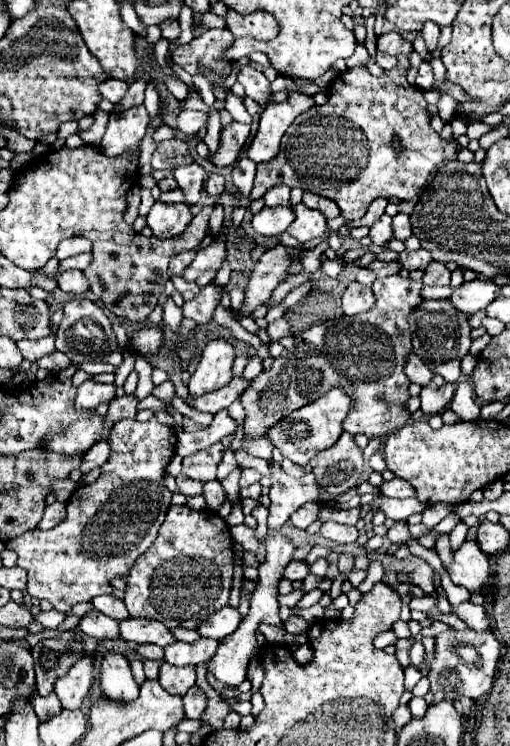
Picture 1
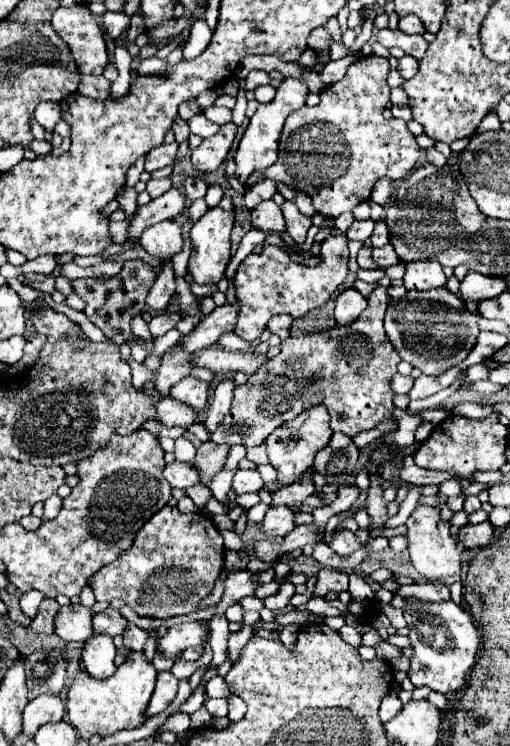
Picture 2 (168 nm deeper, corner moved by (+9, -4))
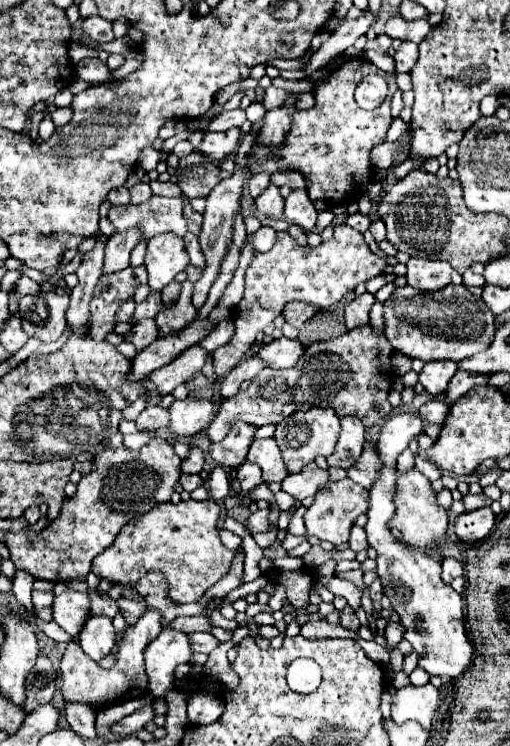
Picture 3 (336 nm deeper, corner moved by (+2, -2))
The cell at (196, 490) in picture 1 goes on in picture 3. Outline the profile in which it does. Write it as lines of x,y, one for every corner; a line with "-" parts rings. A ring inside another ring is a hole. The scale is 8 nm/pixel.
191,447
189,455
187,455
187,457
183,459
183,463
181,463
181,471
183,471
183,473
201,473
203,463
205,463
203,451
201,451
199,447

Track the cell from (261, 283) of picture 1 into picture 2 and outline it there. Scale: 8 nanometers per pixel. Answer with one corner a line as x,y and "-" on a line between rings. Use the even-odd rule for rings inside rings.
238,301
216,307
206,319
202,319
194,327
192,333
182,337
180,343
184,345
186,351
192,351
192,353
200,351
200,349
208,349
208,347
216,345
224,333
234,331
234,321
238,321
236,317
238,317

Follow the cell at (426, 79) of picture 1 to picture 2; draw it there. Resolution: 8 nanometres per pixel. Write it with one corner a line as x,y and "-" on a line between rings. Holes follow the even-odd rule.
404,55
400,61
398,61
398,73
404,77
404,79
410,79
414,77
414,73
418,73
418,61
410,55

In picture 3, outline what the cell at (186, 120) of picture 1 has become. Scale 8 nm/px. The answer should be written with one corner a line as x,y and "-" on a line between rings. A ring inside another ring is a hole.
235,109
235,111
223,111
219,113
211,123
207,131
227,131
231,127
241,127
247,121
247,115
243,109

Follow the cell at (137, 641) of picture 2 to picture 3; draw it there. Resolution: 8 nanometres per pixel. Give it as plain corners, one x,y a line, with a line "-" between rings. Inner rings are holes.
119,597
119,599
117,599
117,607
119,607
121,615
125,617
127,625
133,625
133,623
137,623
137,619
143,615
143,611
145,611
145,607
147,607
147,605
145,605
145,601
137,603
135,599

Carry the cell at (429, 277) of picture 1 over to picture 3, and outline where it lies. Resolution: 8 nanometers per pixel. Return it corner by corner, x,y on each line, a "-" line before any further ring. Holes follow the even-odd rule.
409,259
407,261
407,285
419,291
437,291
451,283
451,265
445,261
429,261
429,259

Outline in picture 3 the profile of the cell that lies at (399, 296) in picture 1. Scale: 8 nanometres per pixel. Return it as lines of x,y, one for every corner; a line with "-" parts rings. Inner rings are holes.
371,325
357,327
331,341
315,343
307,347
293,369
261,371
245,391
239,391
233,399
225,399
219,413
207,427
207,437
211,441
221,441
239,419
253,419
251,423
261,427
267,423
281,423
291,413
307,411
315,405
329,405
339,417
349,413
357,415
365,429
371,429
391,413
391,405
387,401
393,379
391,355
393,347
387,343
385,335
373,333

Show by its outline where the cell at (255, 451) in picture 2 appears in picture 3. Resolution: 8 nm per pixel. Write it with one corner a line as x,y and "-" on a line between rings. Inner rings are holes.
255,439
253,445
249,447
247,459
261,467
261,471
263,471
261,477
267,485
273,481
281,483
289,473
275,439

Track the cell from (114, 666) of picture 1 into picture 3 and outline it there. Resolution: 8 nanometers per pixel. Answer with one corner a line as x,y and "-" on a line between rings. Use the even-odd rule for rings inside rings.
89,615
81,629
79,645
93,661
109,655
115,649
115,629
111,619
105,615

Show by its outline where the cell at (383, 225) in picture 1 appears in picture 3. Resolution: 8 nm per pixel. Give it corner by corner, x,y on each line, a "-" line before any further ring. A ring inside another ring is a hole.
355,213
355,215
349,215
349,217
345,219
345,223
347,223
349,227
357,229
359,233
363,233
363,231
367,231
367,229
369,229
369,225
371,225
371,219
369,219
367,215
361,215
361,213

